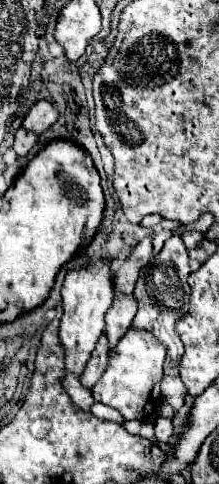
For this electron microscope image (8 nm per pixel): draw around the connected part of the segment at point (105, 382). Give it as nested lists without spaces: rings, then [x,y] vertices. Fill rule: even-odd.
[[[130,327],[122,341],[108,353],[108,365],[100,381],[90,389],[94,401],[114,407],[124,419],[144,419],[160,405],[160,381],[166,361],[166,347],[150,331]]]

